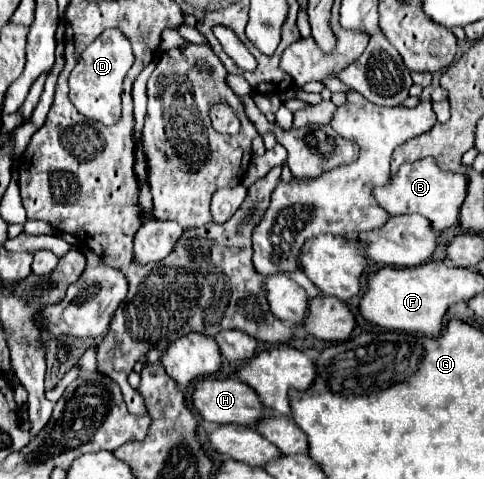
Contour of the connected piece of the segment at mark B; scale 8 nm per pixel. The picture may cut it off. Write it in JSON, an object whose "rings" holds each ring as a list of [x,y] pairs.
{"rings":[[[433,160],[403,164],[403,168],[399,168],[399,172],[389,178],[389,184],[373,190],[373,196],[383,210],[387,210],[393,216],[417,212],[429,220],[435,232],[441,232],[457,222],[459,204],[463,204],[465,194],[467,194],[467,176],[463,176],[461,172],[439,172]]]}

